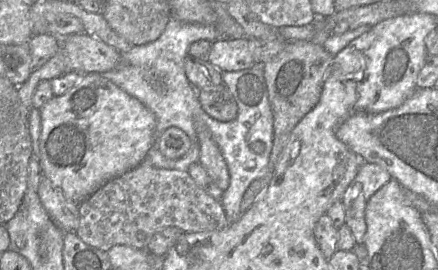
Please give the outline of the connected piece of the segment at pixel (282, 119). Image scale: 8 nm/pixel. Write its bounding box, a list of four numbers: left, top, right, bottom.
[242,40,333,214]

